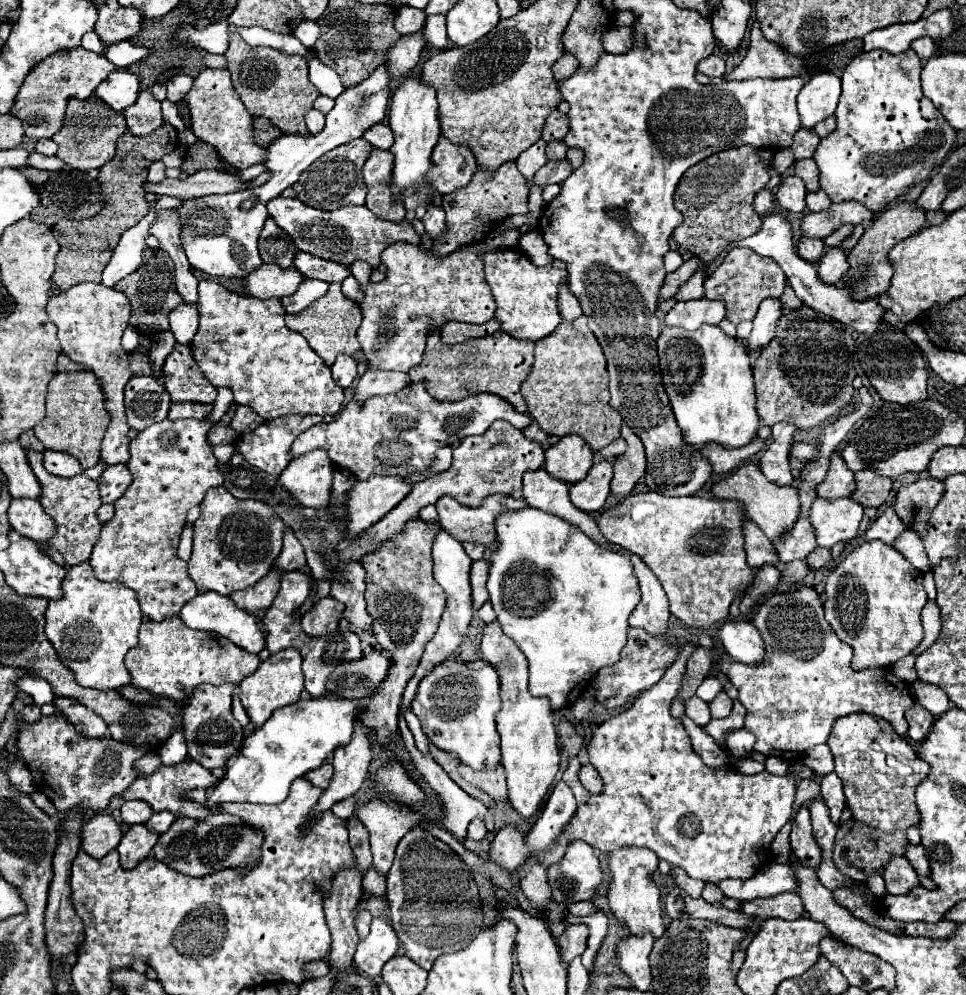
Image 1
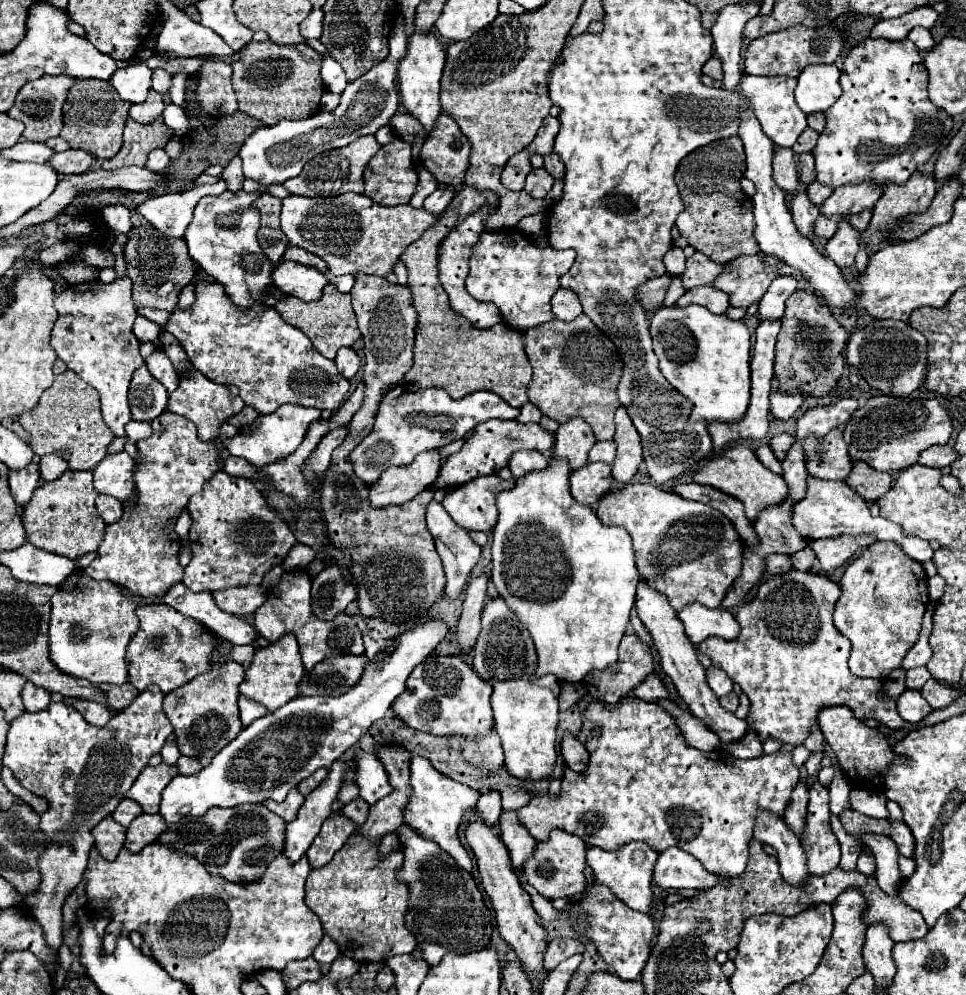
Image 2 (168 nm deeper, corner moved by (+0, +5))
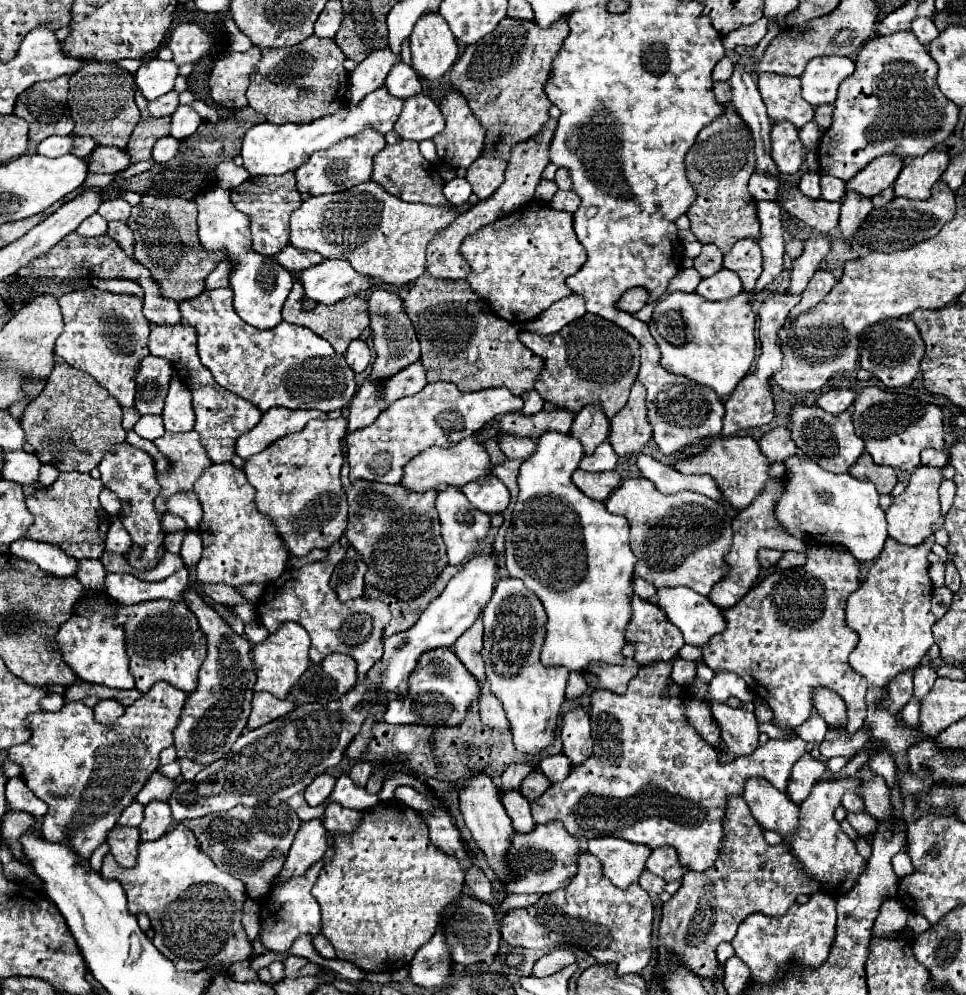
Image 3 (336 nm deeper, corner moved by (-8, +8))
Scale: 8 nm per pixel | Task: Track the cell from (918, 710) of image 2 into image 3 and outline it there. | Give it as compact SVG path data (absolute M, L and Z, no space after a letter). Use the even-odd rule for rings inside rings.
M924 662L914 670L914 696L916 698L924 698L930 690L932 684L936 680L936 668L932 662Z

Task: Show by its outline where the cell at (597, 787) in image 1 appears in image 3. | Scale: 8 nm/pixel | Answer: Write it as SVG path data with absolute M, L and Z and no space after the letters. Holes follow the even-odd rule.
M584 706L570 708L562 714L562 744L564 754L572 764L588 760L592 754L592 736L590 736L590 714Z

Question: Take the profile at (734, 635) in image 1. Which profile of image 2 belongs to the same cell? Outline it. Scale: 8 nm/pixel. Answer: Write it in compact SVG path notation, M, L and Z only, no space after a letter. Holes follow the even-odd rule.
M692 603L680 611L678 617L684 623L686 635L692 643L700 643L712 635L734 641L740 635L740 623L736 621L734 613L724 609L708 609L700 603Z

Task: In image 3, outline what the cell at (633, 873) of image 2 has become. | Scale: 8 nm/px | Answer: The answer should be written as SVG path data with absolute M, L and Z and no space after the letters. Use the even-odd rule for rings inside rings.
M592 838L586 840L588 852L600 858L604 866L604 876L618 888L628 888L630 882L640 878L640 872L646 868L646 858L650 856L650 848L642 844L632 844L620 838Z

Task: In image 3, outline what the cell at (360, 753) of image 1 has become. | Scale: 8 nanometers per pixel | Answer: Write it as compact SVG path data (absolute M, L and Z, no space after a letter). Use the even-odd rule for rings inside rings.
M320 820L302 822L300 832L296 834L296 840L288 852L288 858L284 862L284 868L276 876L276 886L284 884L290 878L304 876L306 870L316 864L324 852L326 852L326 830Z

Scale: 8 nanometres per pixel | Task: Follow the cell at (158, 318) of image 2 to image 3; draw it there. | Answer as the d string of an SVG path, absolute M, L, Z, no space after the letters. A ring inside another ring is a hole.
M108 222L108 236L112 236L128 256L132 256L132 230L124 222Z

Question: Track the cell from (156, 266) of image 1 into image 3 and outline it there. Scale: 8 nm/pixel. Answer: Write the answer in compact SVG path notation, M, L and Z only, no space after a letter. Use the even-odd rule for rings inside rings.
M142 196L144 206L134 206L128 226L134 232L134 258L144 264L152 276L158 276L162 294L168 300L190 300L204 292L206 276L226 258L224 252L206 252L196 236L196 202L180 196Z

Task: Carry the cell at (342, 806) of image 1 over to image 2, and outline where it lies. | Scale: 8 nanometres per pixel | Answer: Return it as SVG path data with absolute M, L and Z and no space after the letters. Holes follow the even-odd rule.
M346 781L346 783L340 787L338 801L340 801L342 805L346 805L346 803L354 801L356 797L358 797L358 785L356 785L356 783L352 783L352 781Z

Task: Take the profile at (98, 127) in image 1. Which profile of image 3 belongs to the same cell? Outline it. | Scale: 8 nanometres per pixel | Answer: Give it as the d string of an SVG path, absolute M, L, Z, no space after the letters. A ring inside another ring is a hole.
M88 62L70 76L68 106L76 122L76 136L92 136L102 146L126 148L134 124L140 120L140 110L134 102L136 82L130 72L112 62Z

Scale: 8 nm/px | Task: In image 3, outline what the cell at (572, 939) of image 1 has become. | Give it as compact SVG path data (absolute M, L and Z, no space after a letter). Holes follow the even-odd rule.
M554 948L554 950L550 950L546 956L542 956L542 958L534 964L532 976L540 976L540 978L552 976L552 974L556 974L558 970L562 970L562 968L566 968L568 964L574 964L574 962L576 962L574 952L562 950L562 948Z

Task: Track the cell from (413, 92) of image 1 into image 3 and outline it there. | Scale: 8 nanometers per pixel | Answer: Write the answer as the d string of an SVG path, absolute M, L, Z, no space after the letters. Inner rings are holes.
M436 12L420 16L410 34L410 48L412 68L430 82L430 92L438 96L442 90L440 76L444 76L458 58L458 44L446 20Z

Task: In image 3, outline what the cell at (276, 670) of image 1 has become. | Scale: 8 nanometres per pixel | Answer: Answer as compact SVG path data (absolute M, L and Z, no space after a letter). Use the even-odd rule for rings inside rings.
M298 622L280 624L274 634L270 634L264 642L256 644L252 650L252 660L254 660L254 668L256 668L256 676L258 676L254 690L258 690L258 692L264 690L264 692L274 694L276 698L286 698L292 684L296 684L296 680L302 676L302 672L310 666L308 648L310 648L310 636Z

